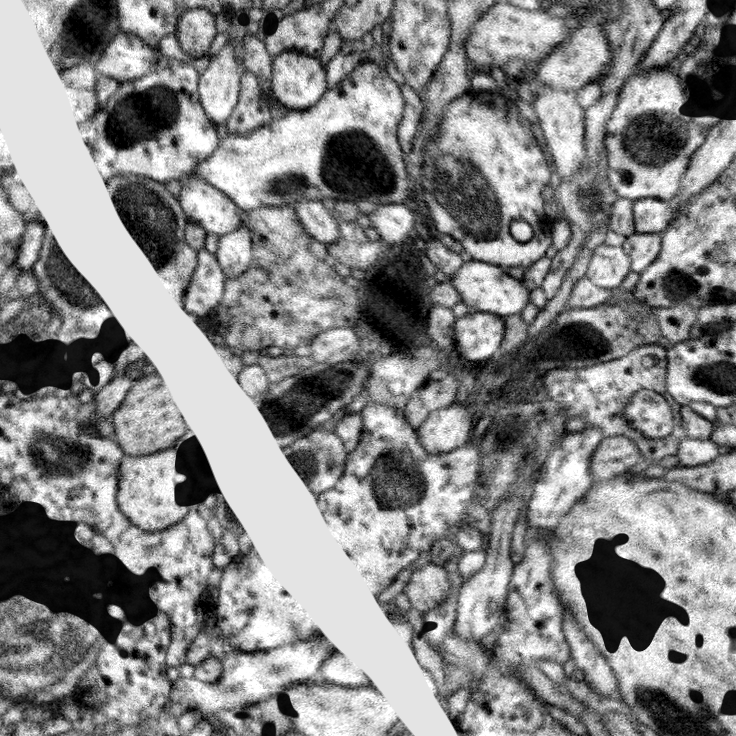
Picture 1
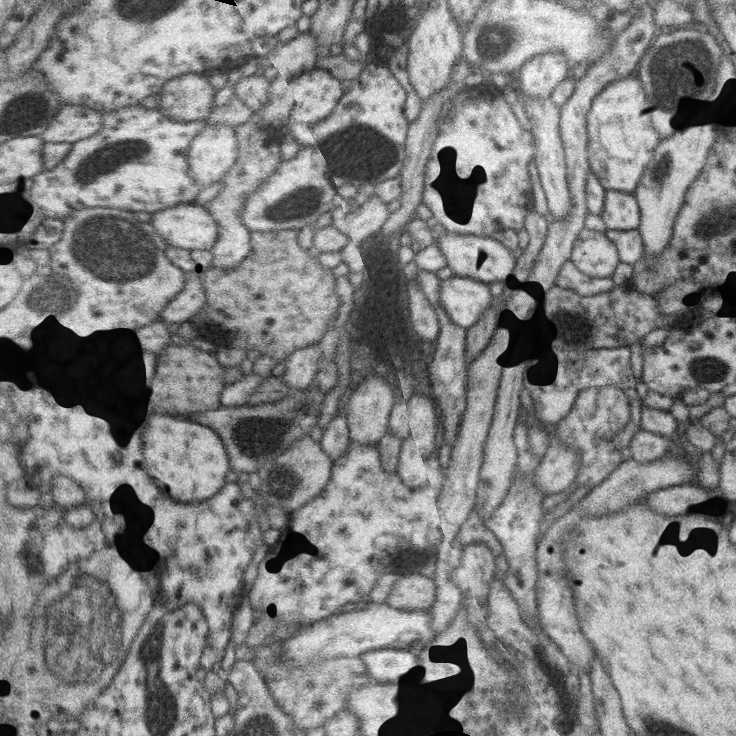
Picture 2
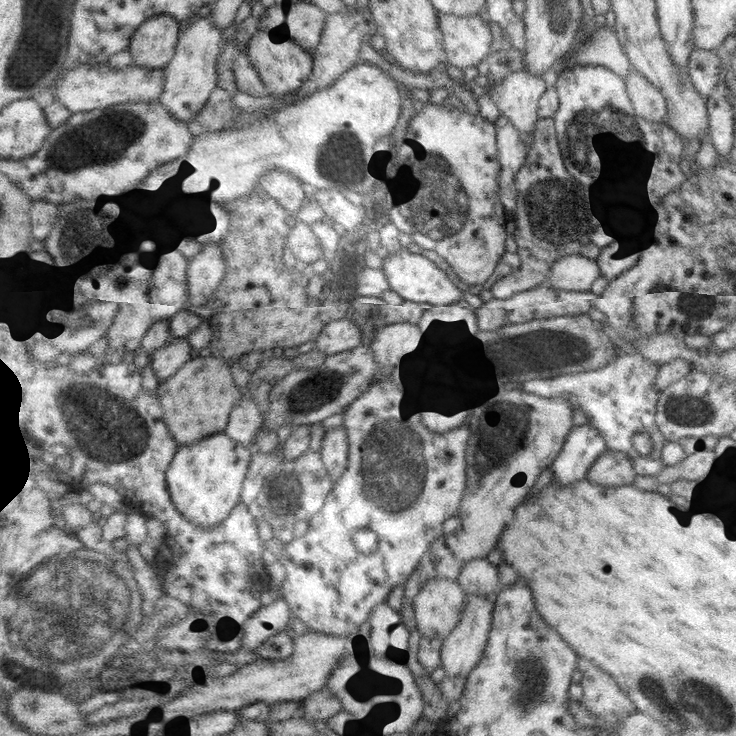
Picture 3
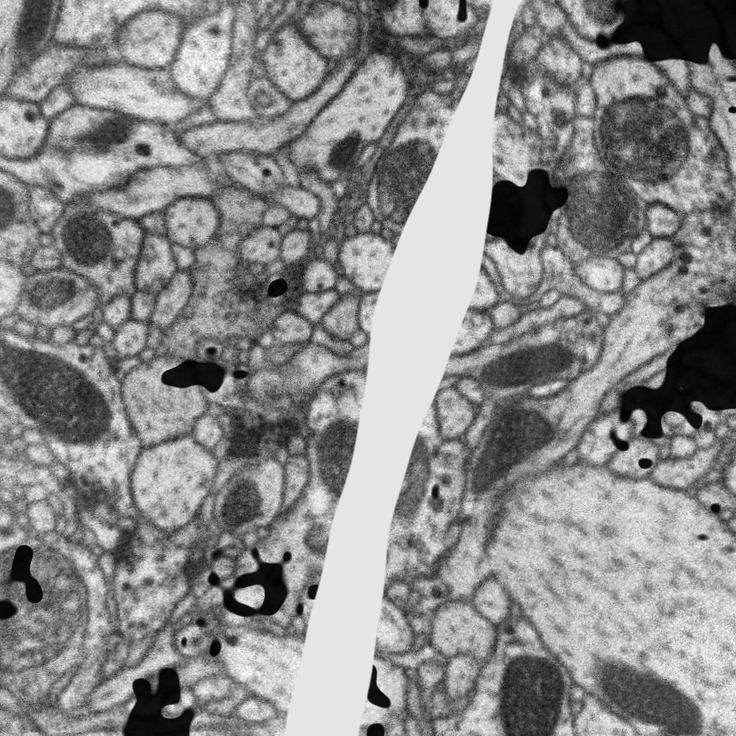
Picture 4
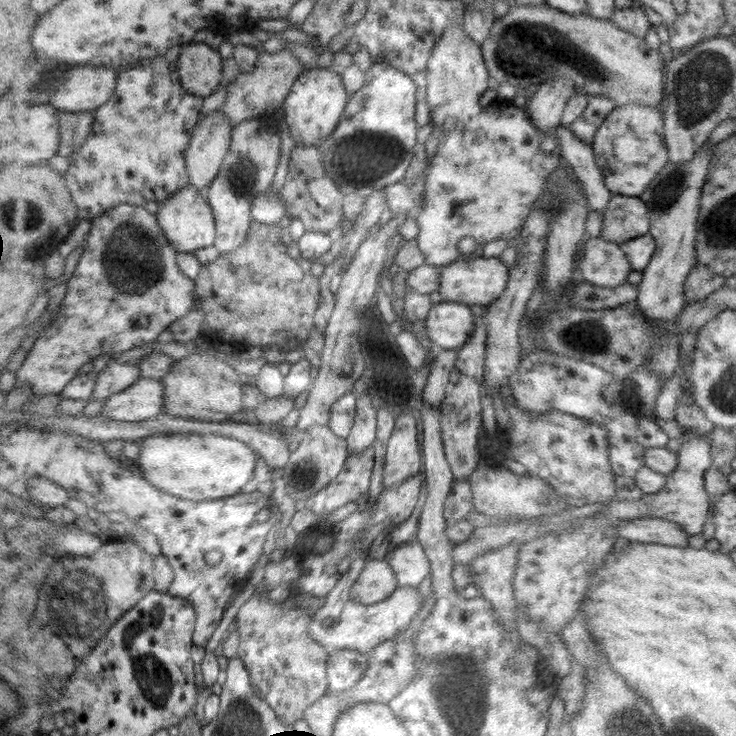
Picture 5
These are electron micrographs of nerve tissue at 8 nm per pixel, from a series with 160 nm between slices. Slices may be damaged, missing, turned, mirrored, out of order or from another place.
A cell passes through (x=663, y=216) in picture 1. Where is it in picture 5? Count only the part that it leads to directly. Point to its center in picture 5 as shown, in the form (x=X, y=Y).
(x=627, y=218)

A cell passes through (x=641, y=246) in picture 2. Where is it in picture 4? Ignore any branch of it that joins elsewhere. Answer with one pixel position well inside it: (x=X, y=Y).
(x=660, y=255)

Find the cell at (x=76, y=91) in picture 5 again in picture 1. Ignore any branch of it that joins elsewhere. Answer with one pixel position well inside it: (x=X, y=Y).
(x=129, y=57)

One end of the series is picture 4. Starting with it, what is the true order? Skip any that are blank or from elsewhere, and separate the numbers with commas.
4, 3, 1, 2, 5

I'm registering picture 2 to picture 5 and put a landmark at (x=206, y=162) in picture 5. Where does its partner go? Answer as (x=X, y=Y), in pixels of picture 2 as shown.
(x=200, y=180)

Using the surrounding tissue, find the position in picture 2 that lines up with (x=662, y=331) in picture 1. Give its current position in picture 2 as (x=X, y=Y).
(x=637, y=327)

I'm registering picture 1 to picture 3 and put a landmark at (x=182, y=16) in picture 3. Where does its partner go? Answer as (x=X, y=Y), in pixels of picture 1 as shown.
(x=217, y=7)

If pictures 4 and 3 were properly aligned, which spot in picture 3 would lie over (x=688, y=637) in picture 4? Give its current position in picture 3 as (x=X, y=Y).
(x=695, y=619)

